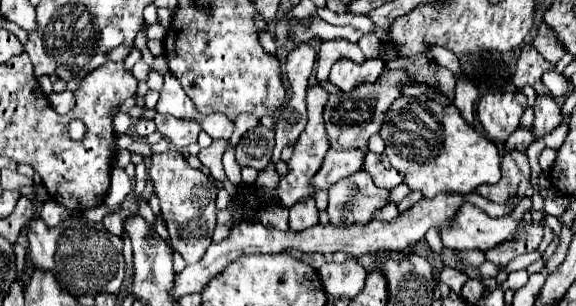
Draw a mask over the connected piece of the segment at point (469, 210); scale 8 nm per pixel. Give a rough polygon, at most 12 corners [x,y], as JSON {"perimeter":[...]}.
{"perimeter":[[466,202],[442,230],[442,244],[486,252],[516,240],[520,206],[490,218]]}

